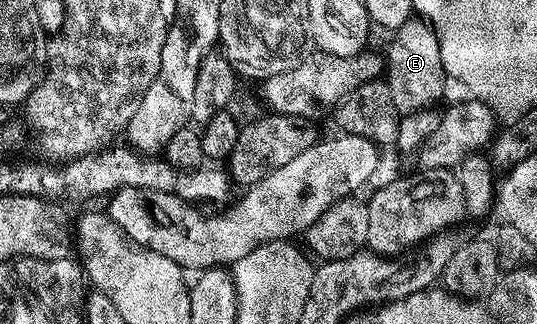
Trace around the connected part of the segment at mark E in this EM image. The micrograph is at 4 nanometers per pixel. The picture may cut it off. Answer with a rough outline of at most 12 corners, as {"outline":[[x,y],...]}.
{"outline":[[411,18],[391,33],[386,83],[412,114],[444,96],[436,32]]}

